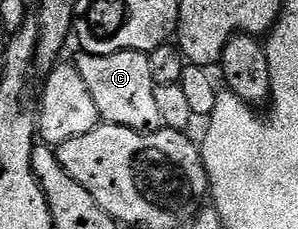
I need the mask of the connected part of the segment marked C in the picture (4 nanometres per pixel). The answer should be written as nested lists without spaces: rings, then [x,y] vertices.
[[[123,50],[113,54],[77,53],[74,65],[86,80],[94,108],[98,108],[101,119],[109,126],[130,128],[134,132],[149,134],[164,126],[162,115],[158,113],[158,100],[154,100],[156,81],[150,72],[150,60],[143,50]]]

